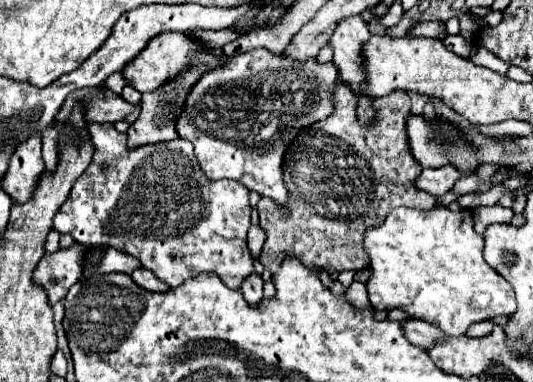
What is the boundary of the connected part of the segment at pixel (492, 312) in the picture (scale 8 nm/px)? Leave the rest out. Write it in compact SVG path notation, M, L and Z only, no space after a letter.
M446 206L434 210L396 208L388 214L386 222L378 228L366 230L366 252L370 254L372 278L366 282L370 302L376 310L400 308L412 318L436 324L448 336L464 336L470 324L510 316L516 310L512 286L484 260L484 238L474 232L470 210L452 212Z

